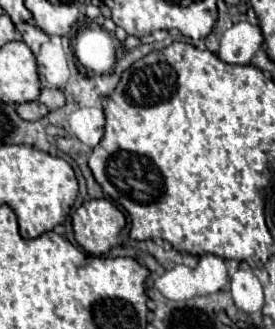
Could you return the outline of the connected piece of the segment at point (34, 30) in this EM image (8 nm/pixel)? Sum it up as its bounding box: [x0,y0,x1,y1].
[17,23,49,53]

